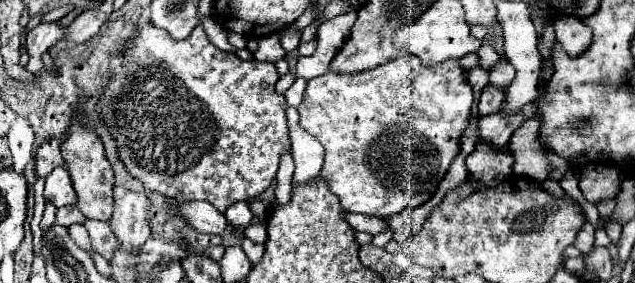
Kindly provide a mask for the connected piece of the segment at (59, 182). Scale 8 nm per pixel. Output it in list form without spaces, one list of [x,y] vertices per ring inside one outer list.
[[[56,167],[46,177],[44,195],[56,207],[64,207],[64,205],[74,205],[76,203],[76,191],[72,187],[72,179],[70,179],[70,173],[66,171],[66,167]]]

